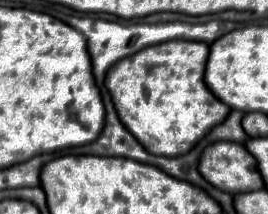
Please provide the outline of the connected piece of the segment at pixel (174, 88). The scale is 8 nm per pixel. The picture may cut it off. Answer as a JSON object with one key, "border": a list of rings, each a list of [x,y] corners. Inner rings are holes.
{"border":[[[169,40],[143,48],[109,68],[105,88],[111,94],[123,126],[155,156],[181,156],[189,152],[211,128],[221,124],[229,106],[219,102],[203,82],[209,46],[205,42]]]}

